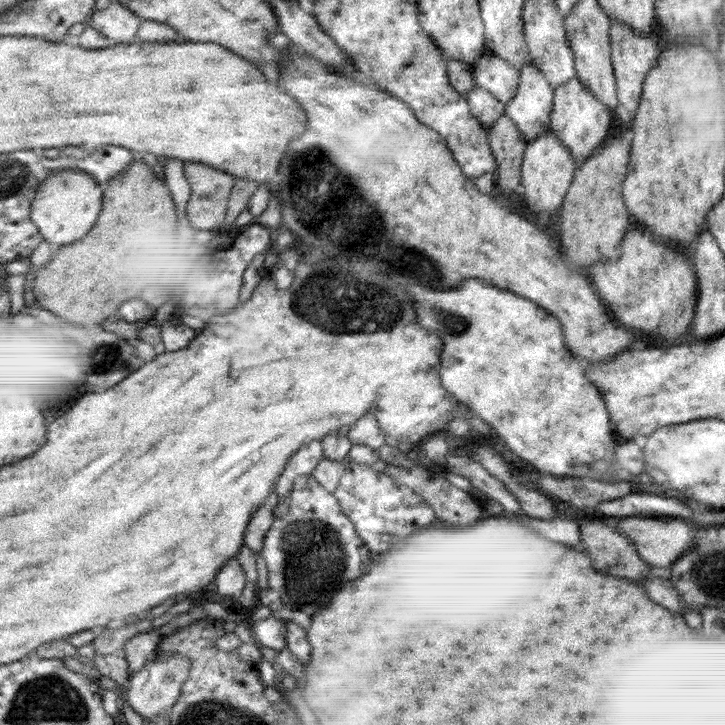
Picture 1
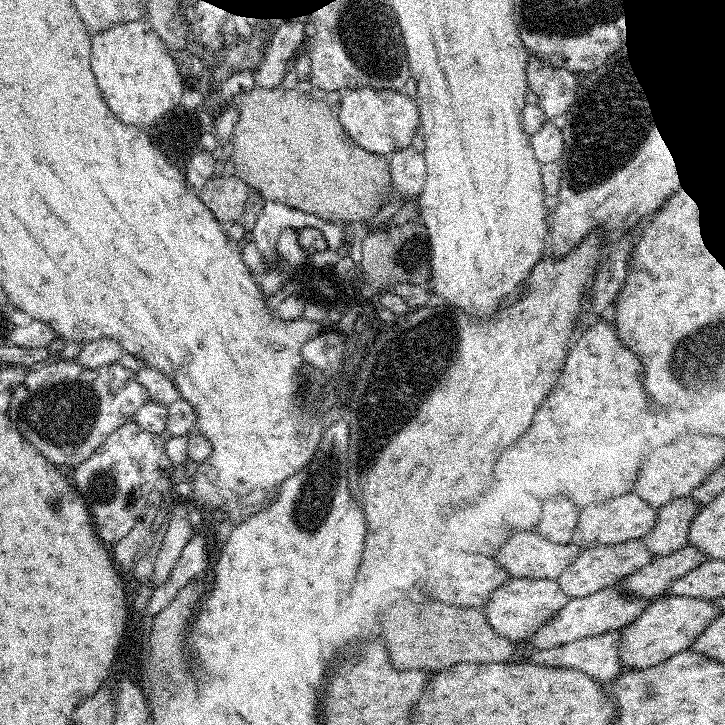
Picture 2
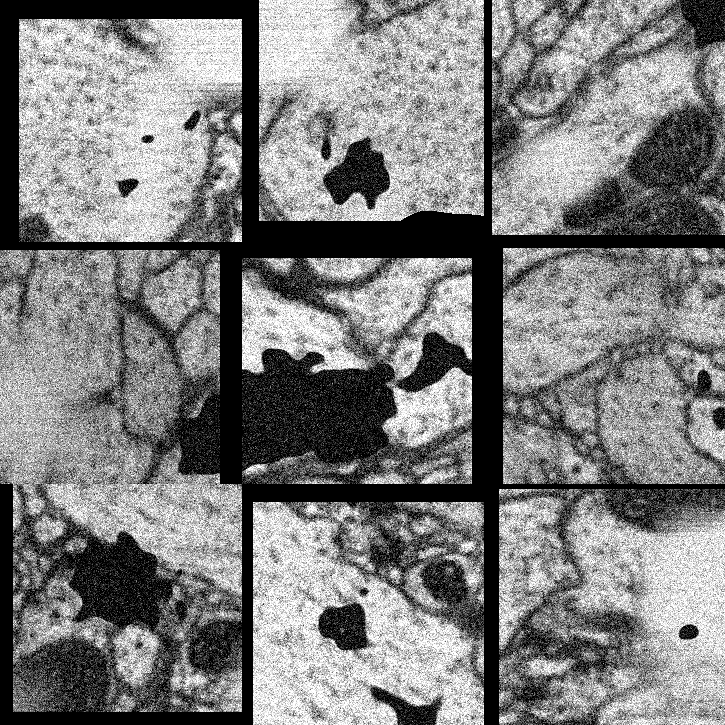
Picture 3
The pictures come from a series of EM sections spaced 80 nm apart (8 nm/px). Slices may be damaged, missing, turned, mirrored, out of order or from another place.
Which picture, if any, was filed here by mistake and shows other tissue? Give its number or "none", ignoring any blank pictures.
none

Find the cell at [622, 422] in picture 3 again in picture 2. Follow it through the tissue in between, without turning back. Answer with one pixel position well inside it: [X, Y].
[290, 149]

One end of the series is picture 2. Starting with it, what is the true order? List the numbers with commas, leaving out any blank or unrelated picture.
2, 1, 3

